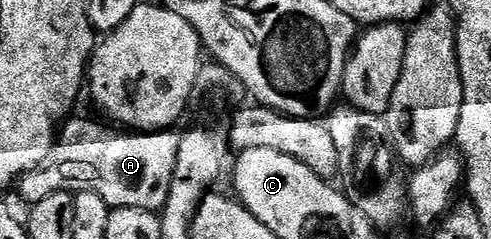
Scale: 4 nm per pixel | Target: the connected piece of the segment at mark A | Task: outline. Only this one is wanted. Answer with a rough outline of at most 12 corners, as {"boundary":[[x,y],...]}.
{"boundary":[[59,129],[48,163],[19,177],[25,205],[93,192],[159,213],[179,131]]}

